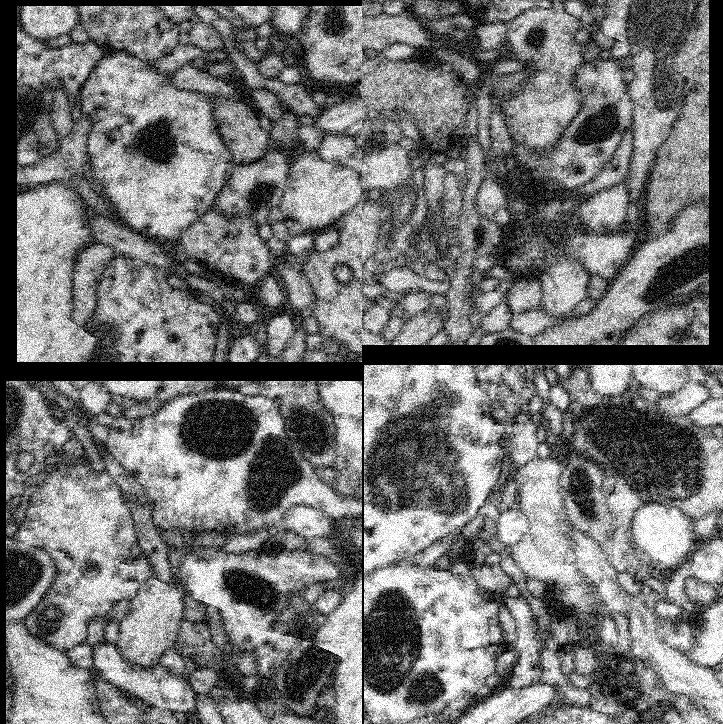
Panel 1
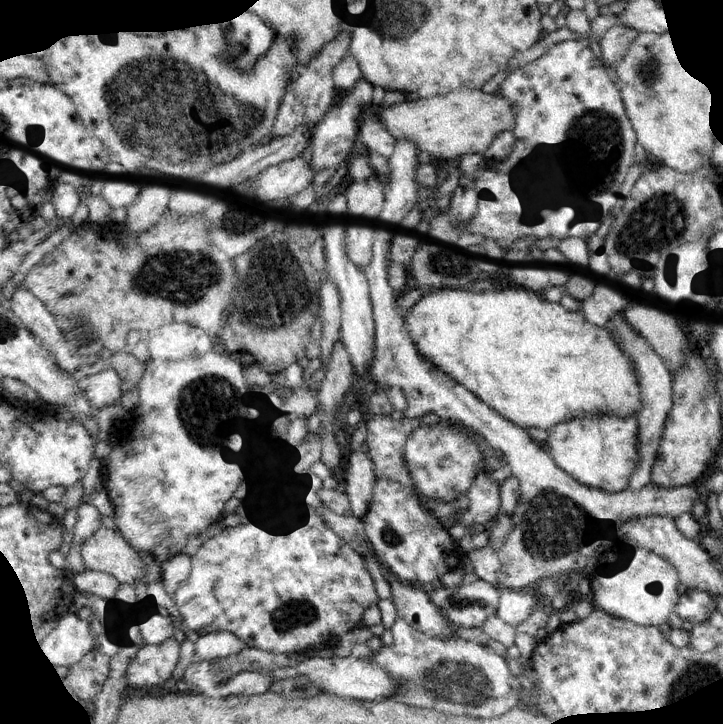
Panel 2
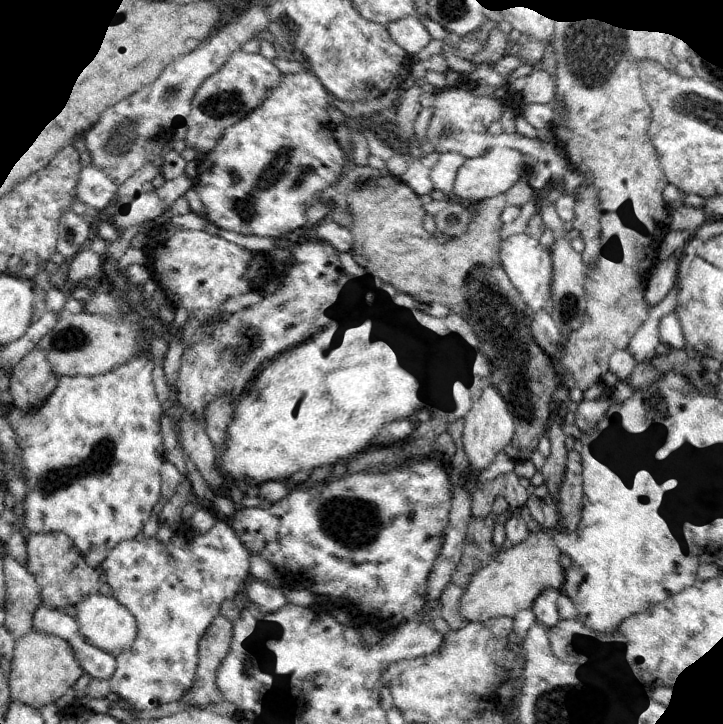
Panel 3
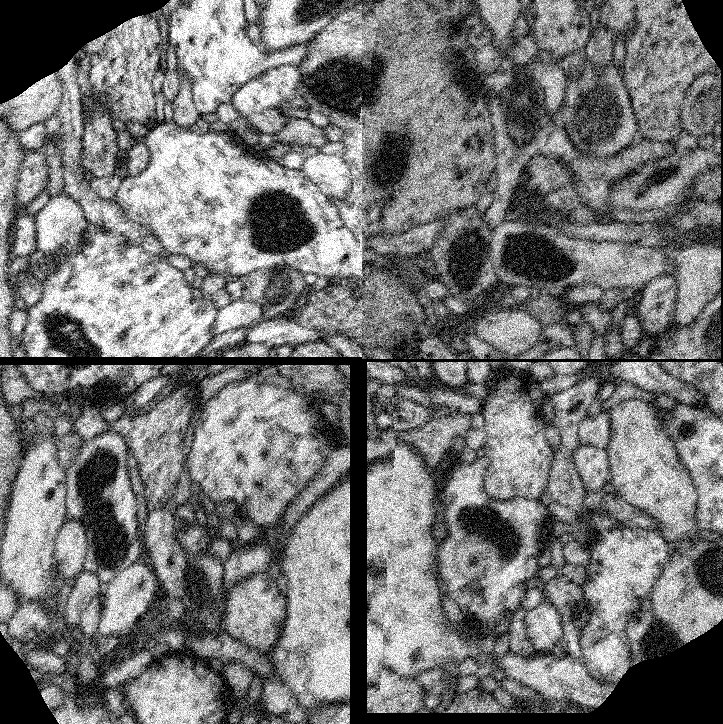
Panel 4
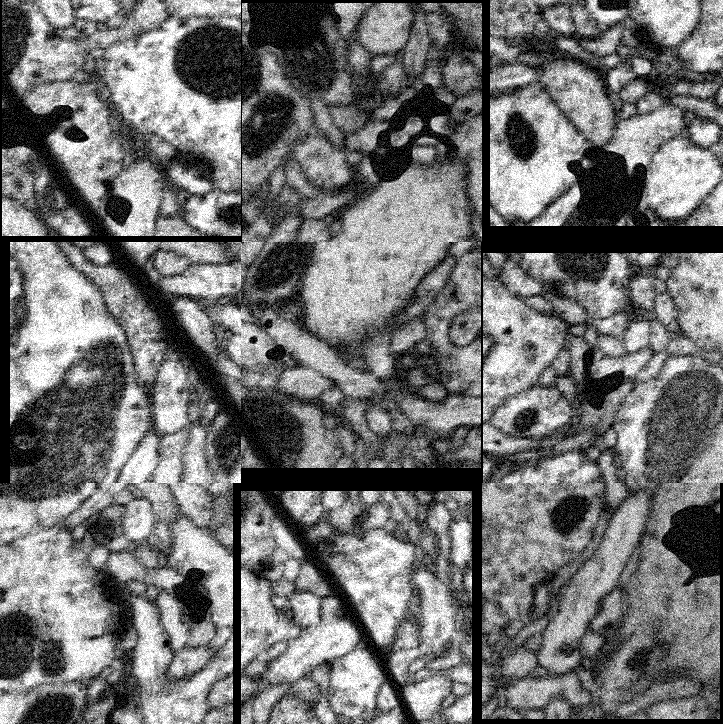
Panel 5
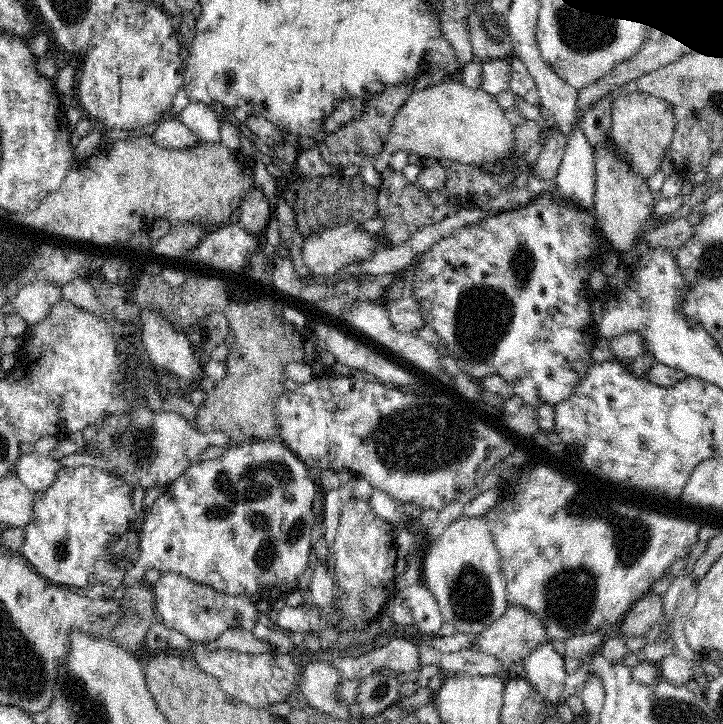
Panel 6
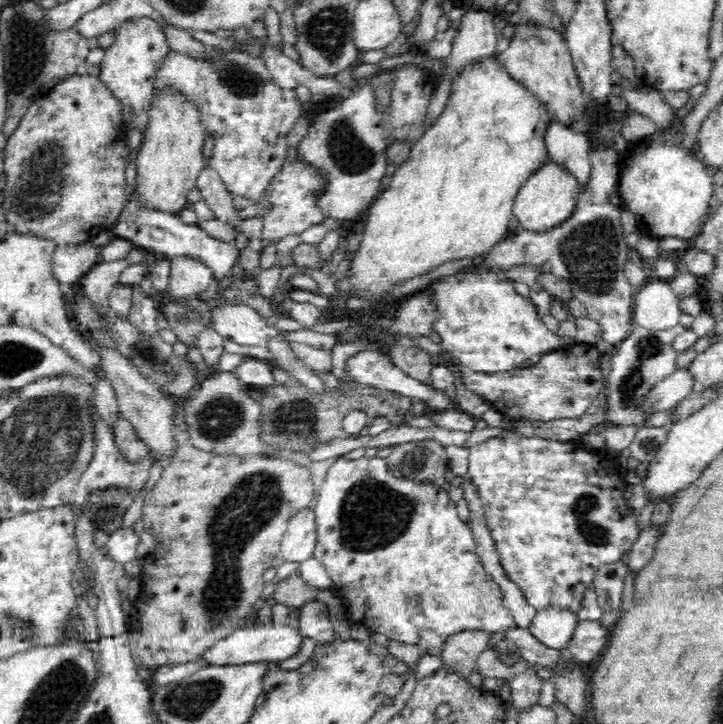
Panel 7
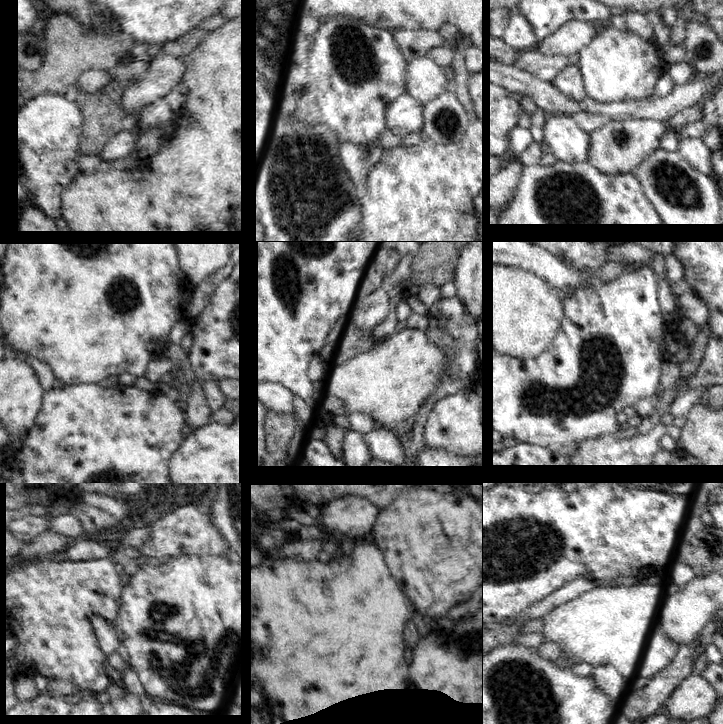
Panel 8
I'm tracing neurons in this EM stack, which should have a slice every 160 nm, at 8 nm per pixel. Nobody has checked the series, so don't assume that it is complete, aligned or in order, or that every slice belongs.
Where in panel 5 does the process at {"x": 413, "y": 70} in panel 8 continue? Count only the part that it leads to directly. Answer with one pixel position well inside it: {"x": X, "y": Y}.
{"x": 580, "y": 600}

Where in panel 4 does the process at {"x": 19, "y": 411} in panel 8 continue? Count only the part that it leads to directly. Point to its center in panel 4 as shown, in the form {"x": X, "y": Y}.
{"x": 544, "y": 625}

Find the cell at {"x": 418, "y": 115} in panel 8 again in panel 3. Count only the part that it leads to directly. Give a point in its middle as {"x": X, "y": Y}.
{"x": 411, "y": 34}

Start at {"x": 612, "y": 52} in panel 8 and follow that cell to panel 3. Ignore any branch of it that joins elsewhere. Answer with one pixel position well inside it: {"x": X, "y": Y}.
{"x": 3, "y": 303}

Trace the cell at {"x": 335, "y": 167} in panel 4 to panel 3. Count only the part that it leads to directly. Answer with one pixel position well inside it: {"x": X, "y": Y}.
{"x": 526, "y": 262}

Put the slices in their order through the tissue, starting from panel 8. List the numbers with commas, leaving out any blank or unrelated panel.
8, 6, 3, 1, 5, 2, 7, 4

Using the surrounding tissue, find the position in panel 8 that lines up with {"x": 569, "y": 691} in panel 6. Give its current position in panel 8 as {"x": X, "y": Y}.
{"x": 524, "y": 120}

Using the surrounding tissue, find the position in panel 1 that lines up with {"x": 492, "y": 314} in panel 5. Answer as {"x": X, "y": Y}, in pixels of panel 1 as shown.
{"x": 142, "y": 296}

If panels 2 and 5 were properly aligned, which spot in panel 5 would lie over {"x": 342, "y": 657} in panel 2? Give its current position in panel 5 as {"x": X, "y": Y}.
{"x": 621, "y": 489}

